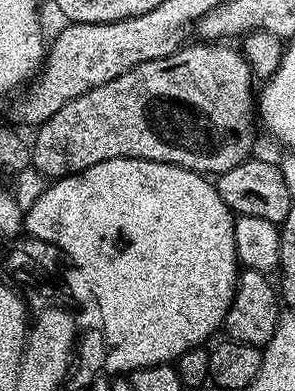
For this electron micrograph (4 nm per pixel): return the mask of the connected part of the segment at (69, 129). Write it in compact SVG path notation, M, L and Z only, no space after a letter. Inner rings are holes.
M185 45L180 48L179 51L175 51L170 57L165 59L159 59L158 61L146 61L140 63L134 69L130 69L126 73L122 73L122 77L114 77L114 81L106 81L106 85L98 85L94 89L90 89L86 93L82 93L82 97L74 97L74 101L70 101L66 105L62 105L62 109L58 109L58 113L54 113L54 117L50 117L44 123L41 123L39 127L35 128L34 135L36 140L31 140L31 166L40 170L42 174L49 175L49 180L55 181L58 179L65 179L68 175L74 175L77 171L85 171L90 169L90 165L98 165L102 161L110 161L111 159L145 159L146 161L158 161L159 163L173 163L176 167L185 167L191 171L199 171L208 177L215 177L221 175L226 169L234 169L234 165L238 165L242 160L249 158L253 154L252 146L256 143L256 127L258 131L258 99L254 94L254 87L252 91L252 81L254 82L254 74L252 69L249 67L246 60L242 56L241 52L234 46L224 47L228 45L200 45L204 47L191 47L191 45Z

